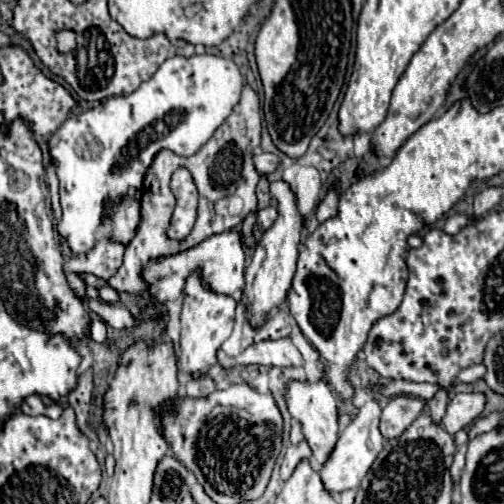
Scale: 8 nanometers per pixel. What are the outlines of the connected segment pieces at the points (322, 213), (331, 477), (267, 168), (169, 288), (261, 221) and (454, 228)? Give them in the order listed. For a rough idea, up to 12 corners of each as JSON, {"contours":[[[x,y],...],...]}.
{"contours":[[[333,183],[325,199],[317,205],[315,215],[319,223],[337,213],[339,201],[337,187]],[[371,399],[319,470],[325,491],[357,489],[385,443]],[[267,151],[253,155],[259,173],[273,173],[279,165],[277,155]],[[237,231],[211,235],[143,271],[149,293],[175,301],[199,269],[215,293],[243,287],[245,249]],[[275,207],[257,211],[259,231],[269,229],[277,217]],[[451,215],[443,231],[449,235],[459,233],[471,219],[465,215]]]}

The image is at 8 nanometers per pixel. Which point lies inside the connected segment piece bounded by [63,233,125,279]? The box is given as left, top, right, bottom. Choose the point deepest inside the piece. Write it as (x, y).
(104, 260)

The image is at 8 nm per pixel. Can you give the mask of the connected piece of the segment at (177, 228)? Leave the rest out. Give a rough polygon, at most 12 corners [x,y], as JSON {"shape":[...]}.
{"shape":[[187,169],[171,177],[175,211],[169,239],[189,235],[197,215],[197,187]]}

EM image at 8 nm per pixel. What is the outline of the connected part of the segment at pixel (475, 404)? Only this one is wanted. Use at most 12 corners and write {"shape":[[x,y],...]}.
{"shape":[[457,393],[443,417],[455,435],[485,407],[485,393]]}

